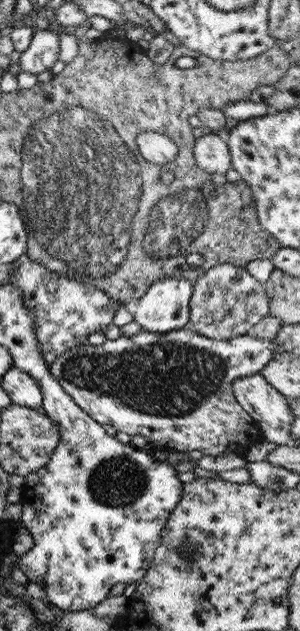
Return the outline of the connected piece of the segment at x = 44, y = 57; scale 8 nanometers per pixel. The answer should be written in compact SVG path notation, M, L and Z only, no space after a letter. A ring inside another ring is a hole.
M39 29L32 32L29 45L20 53L20 73L37 75L59 67L58 30Z

